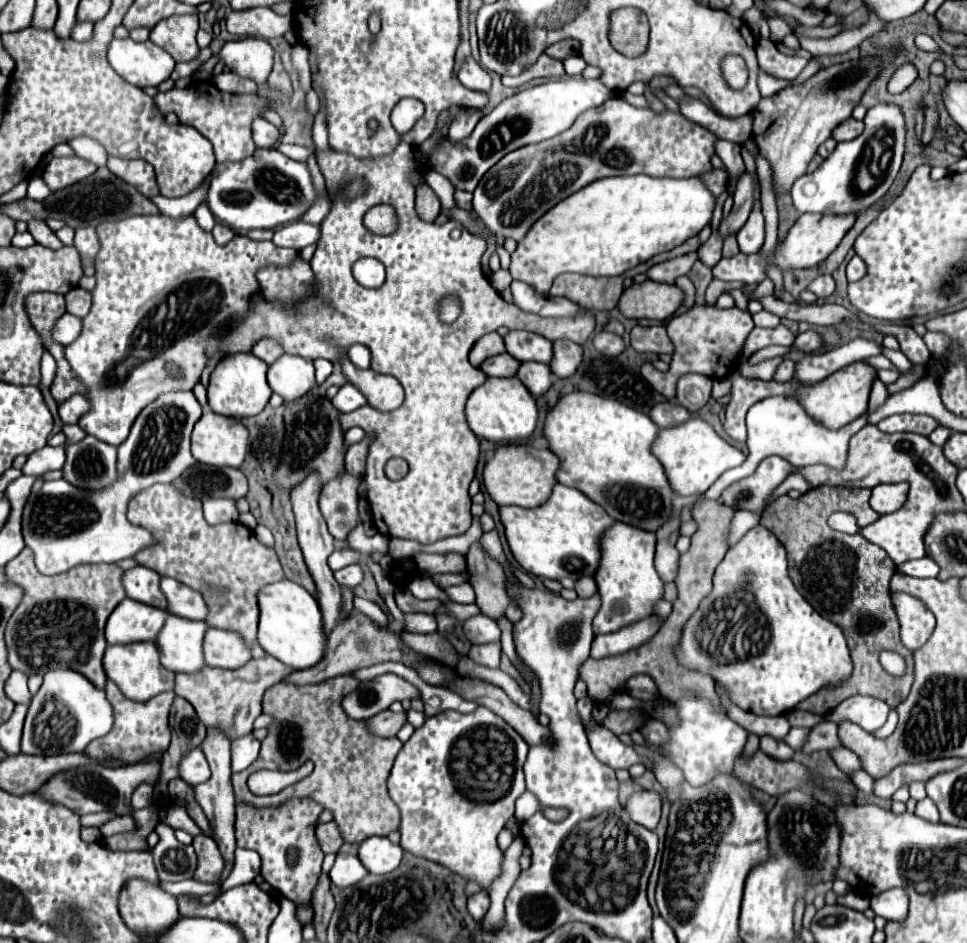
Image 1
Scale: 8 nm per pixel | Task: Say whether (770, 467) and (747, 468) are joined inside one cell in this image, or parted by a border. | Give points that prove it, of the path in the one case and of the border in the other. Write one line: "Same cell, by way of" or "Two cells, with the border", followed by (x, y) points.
Two cells, with the border (720, 501), (721, 494), (725, 488), (743, 478), (752, 476), (759, 467), (759, 464), (769, 456), (780, 456), (799, 468)

